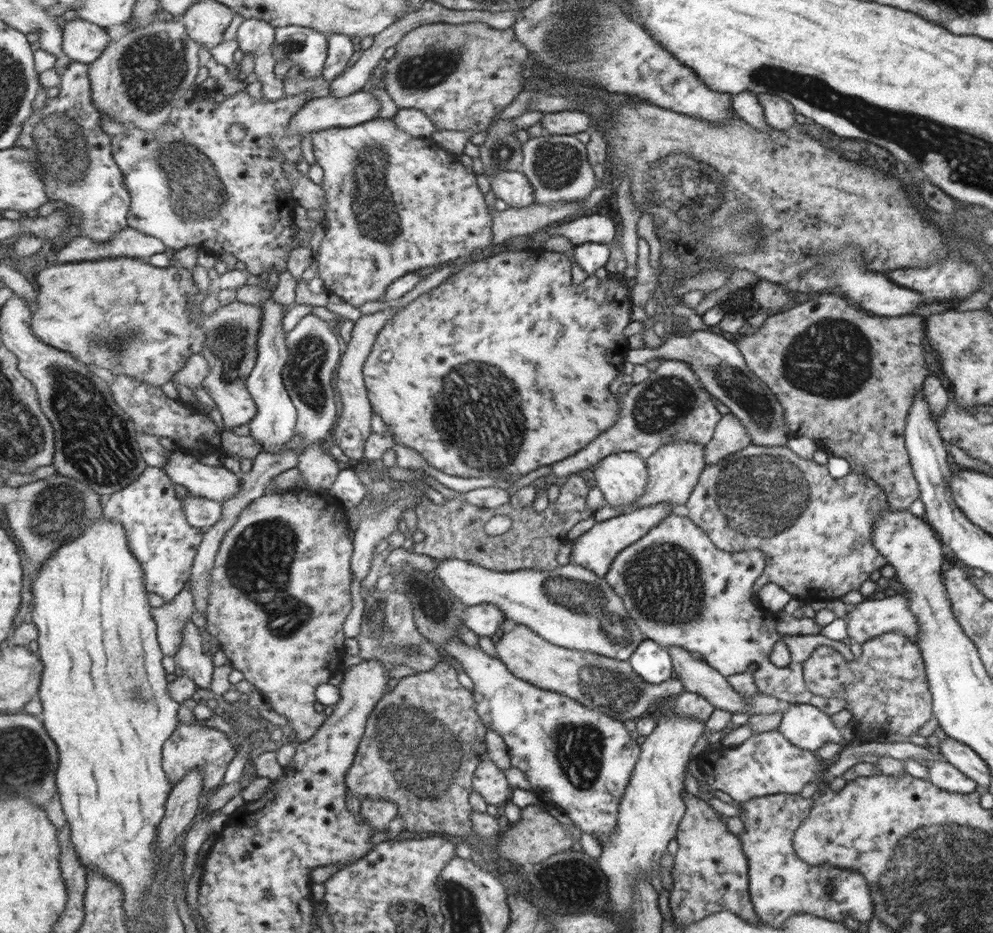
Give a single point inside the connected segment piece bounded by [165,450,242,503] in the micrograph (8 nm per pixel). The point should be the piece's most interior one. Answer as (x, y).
(220, 484)

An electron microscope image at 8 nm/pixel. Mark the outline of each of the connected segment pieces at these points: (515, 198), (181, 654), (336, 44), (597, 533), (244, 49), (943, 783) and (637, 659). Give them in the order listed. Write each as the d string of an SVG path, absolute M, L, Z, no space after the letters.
M504 170L485 177L490 181L490 189L496 198L503 199L507 207L523 208L535 203L534 189L520 170Z
M188 620L183 633L181 650L176 654L177 664L182 668L184 674L193 679L201 688L211 688L215 666L213 666L213 655L203 650L202 633Z
M329 33L328 59L325 65L324 78L332 81L341 76L349 67L351 60L352 44L351 37L345 34Z
M667 503L654 504L655 506L639 508L621 516L594 523L587 532L581 534L573 540L571 552L569 554L569 563L581 564L583 568L590 569L591 572L599 577L605 576L609 570L610 563L613 562L615 555L619 551L625 550L630 544L642 538L650 528L657 527L659 522L665 520L671 515L673 506L667 506Z
M245 19L238 28L237 39L240 54L255 53L259 58L259 78L263 84L279 84L276 76L276 60L272 57L272 46L276 39L276 28L266 20Z
M927 760L927 781L949 793L969 794L975 790L977 782L947 763L945 760Z
M642 640L626 661L648 683L663 683L671 676L671 656L655 641Z

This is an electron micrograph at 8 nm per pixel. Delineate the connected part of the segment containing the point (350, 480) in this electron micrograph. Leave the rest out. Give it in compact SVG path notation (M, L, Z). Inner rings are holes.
M342 469L333 486L327 489L326 495L335 497L345 510L352 511L354 507L359 506L365 493L364 485L355 470Z

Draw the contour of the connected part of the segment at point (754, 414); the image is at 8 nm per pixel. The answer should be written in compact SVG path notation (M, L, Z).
M694 330L687 336L662 335L661 344L656 348L631 349L627 352L627 362L632 365L651 365L658 358L665 360L681 360L694 370L699 381L702 382L706 391L713 395L714 399L725 405L729 413L736 416L746 428L750 436L751 445L766 447L783 447L788 440L785 423L785 409L773 392L767 388L753 372L747 370L743 364L741 354L737 348L721 338L721 335L711 334L711 331Z

